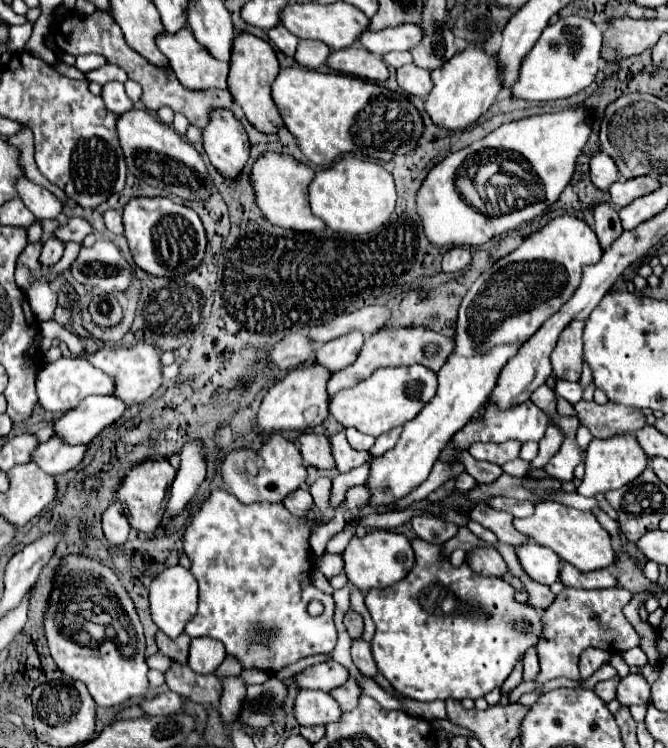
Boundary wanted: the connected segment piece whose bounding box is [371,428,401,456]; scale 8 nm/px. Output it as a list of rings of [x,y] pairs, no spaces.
[[[393,428],[393,430],[385,432],[383,436],[379,436],[379,438],[375,440],[373,448],[371,448],[373,456],[381,456],[381,454],[385,454],[387,450],[391,450],[391,448],[395,446],[395,442],[397,442],[399,436],[401,436],[401,428]]]

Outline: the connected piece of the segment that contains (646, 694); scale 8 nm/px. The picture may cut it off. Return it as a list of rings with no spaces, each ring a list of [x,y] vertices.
[[[631,672],[617,686],[617,700],[623,706],[633,704],[649,704],[651,702],[651,684],[639,672]]]

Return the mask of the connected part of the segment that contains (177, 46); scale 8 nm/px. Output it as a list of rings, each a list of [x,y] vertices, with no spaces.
[[[181,28],[179,32],[161,32],[157,36],[157,46],[159,50],[167,56],[173,72],[177,74],[179,82],[185,84],[185,88],[193,90],[205,90],[205,88],[227,88],[227,72],[229,72],[229,62],[217,60],[209,54],[209,50],[199,44],[189,28]]]

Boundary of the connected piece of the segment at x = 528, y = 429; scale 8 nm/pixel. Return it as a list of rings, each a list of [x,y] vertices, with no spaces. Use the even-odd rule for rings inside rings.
[[[531,400],[527,404],[521,404],[517,408],[511,410],[497,410],[497,408],[487,408],[485,418],[481,422],[471,422],[467,426],[463,426],[453,440],[457,440],[457,444],[461,444],[461,448],[469,448],[473,442],[505,442],[505,440],[519,440],[519,442],[527,442],[527,440],[535,440],[539,442],[543,438],[543,432],[549,424],[549,418],[543,410],[539,410]]]

